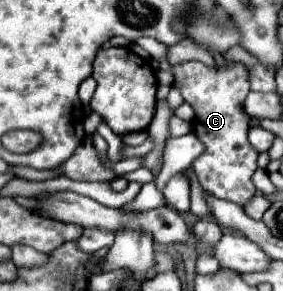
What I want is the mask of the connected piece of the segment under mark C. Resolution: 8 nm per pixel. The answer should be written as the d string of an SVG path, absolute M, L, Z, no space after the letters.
M140 37L136 43L147 50L151 58L158 59L159 69L173 73L173 83L181 91L185 103L189 103L195 109L195 121L193 121L195 135L207 147L207 151L199 157L199 161L193 163L201 187L213 197L233 201L243 207L255 195L255 185L251 181L251 175L257 169L257 151L249 145L247 139L249 115L241 109L241 103L249 93L247 69L241 63L231 63L229 67L215 67L215 69L199 61L170 65L167 61L166 45L150 37Z

